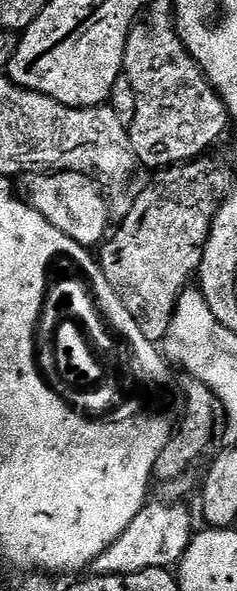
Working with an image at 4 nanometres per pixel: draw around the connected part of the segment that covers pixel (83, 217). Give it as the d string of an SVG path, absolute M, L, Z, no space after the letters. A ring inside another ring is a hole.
M73 172L30 173L24 175L21 183L19 190L24 201L39 211L52 226L59 228L59 232L86 248L106 241L105 229L111 224L109 209L101 191L89 177Z

